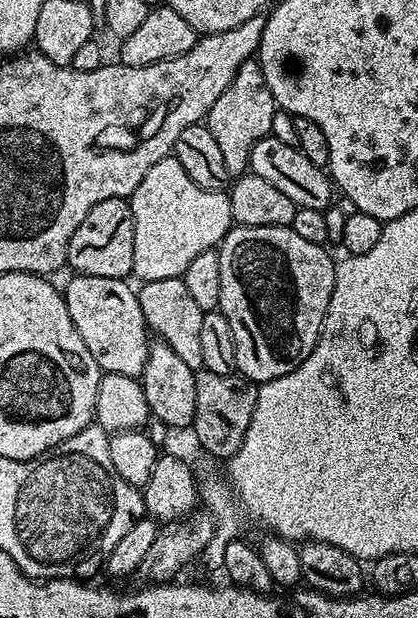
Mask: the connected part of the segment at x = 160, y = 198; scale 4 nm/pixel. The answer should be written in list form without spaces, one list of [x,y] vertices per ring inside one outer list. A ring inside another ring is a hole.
[[[172,154],[146,170],[146,178],[138,182],[130,203],[134,214],[132,276],[140,282],[183,277],[186,266],[198,254],[213,251],[234,224],[228,192],[211,192],[198,186]]]

